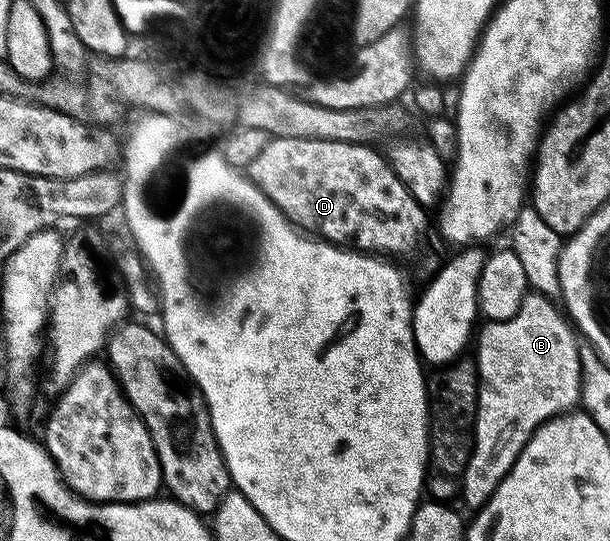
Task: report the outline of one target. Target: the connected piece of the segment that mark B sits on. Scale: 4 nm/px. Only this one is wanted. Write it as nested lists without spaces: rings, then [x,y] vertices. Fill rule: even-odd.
[[[537,298],[529,300],[521,310],[516,312],[514,316],[495,316],[490,315],[489,321],[485,324],[485,329],[481,332],[481,341],[479,347],[481,350],[481,383],[479,385],[479,399],[477,406],[477,438],[473,441],[473,453],[469,459],[469,469],[465,475],[465,486],[463,489],[463,497],[469,503],[470,513],[476,514],[483,510],[483,506],[494,503],[497,499],[497,492],[501,489],[501,483],[505,480],[505,475],[511,470],[511,466],[515,462],[515,458],[521,453],[521,448],[525,444],[525,439],[529,437],[529,432],[533,429],[548,412],[552,412],[566,398],[565,395],[574,391],[574,365],[573,365],[573,343],[567,334],[567,330],[563,326],[563,322],[554,312],[549,309],[548,305],[541,302]]]

